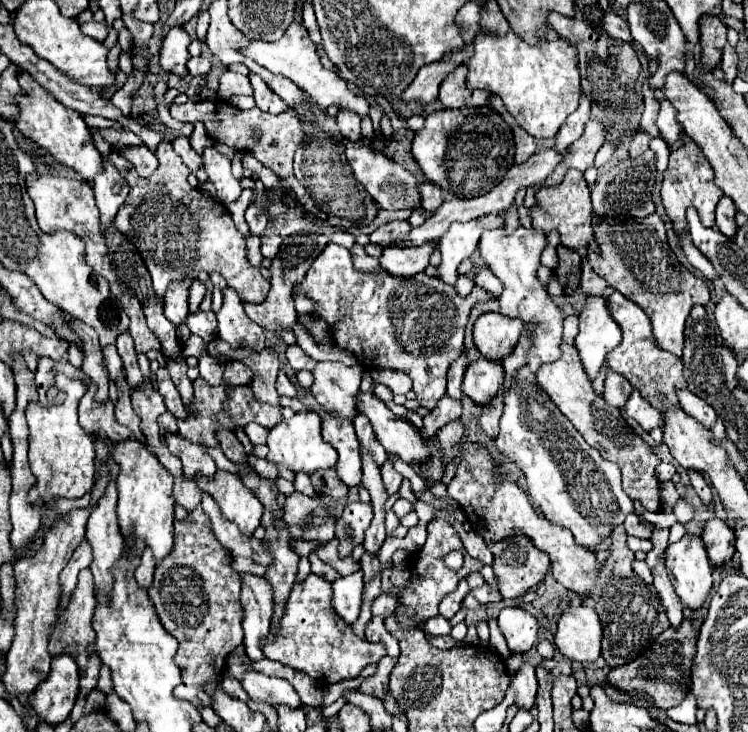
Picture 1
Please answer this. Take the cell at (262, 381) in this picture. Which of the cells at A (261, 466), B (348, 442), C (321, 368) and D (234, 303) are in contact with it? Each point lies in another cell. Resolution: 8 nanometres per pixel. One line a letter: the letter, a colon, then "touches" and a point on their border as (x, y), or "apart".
A: apart
B: apart
C: apart
D: touches (253, 350)

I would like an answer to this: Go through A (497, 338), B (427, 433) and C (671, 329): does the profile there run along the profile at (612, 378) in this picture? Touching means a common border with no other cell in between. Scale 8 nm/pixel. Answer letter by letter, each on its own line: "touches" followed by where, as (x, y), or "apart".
A: apart
B: apart
C: apart

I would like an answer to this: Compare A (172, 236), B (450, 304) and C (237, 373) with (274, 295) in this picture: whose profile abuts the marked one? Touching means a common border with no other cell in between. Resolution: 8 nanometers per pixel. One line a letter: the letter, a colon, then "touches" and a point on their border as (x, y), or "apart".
A: touches (266, 294)
B: touches (310, 266)
C: apart

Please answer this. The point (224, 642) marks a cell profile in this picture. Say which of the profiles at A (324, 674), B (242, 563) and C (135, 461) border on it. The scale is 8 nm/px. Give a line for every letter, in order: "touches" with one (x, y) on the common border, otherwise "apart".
A: apart
B: touches (234, 568)
C: touches (172, 544)

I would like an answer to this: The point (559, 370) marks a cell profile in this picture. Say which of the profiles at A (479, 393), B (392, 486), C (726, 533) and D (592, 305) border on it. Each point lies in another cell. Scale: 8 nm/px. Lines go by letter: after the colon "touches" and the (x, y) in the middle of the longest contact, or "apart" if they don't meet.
A: apart
B: apart
C: apart
D: touches (578, 352)

